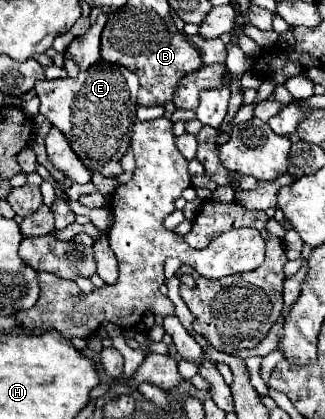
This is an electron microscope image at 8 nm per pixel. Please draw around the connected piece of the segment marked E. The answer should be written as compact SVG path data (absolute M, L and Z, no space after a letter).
M99 59L87 71L81 71L75 79L37 81L35 93L41 101L39 113L57 127L91 173L101 173L113 179L123 173L121 159L129 149L133 125L137 121L137 75L121 65L111 65Z

